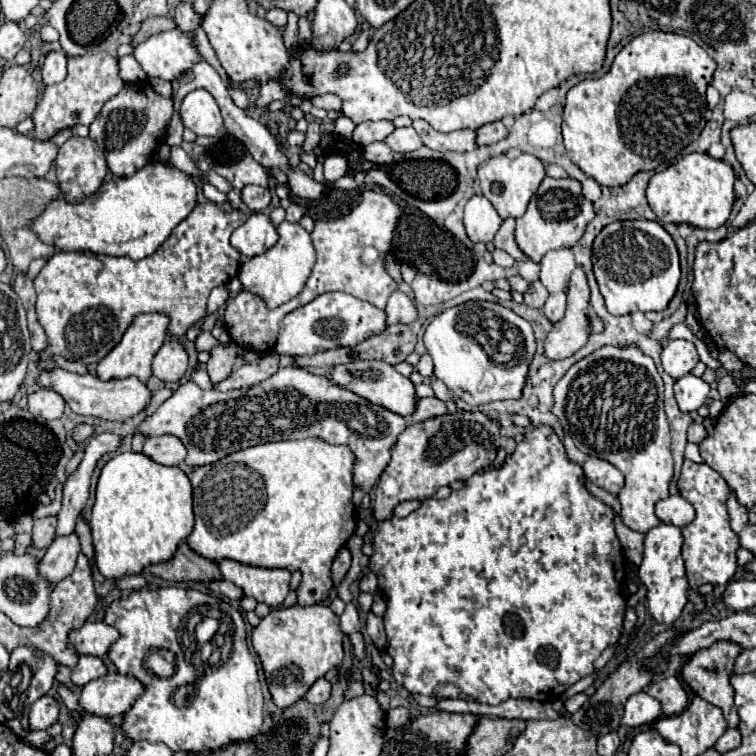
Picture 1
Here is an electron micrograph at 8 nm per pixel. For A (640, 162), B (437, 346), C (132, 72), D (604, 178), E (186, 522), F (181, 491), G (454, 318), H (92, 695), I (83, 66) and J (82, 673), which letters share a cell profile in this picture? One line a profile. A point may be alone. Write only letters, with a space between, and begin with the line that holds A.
A D
B G
C
E F
H
I
J

